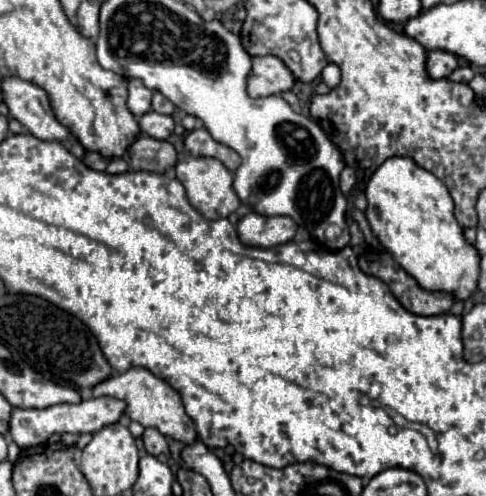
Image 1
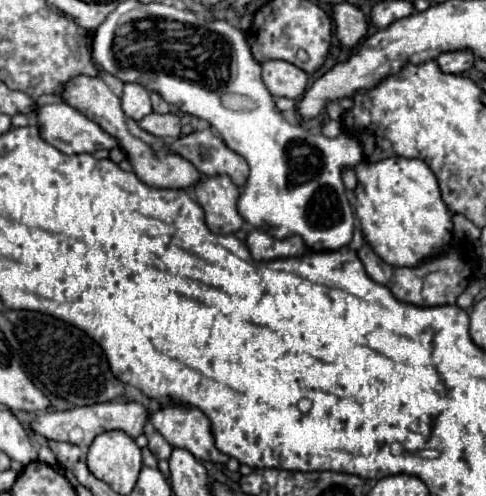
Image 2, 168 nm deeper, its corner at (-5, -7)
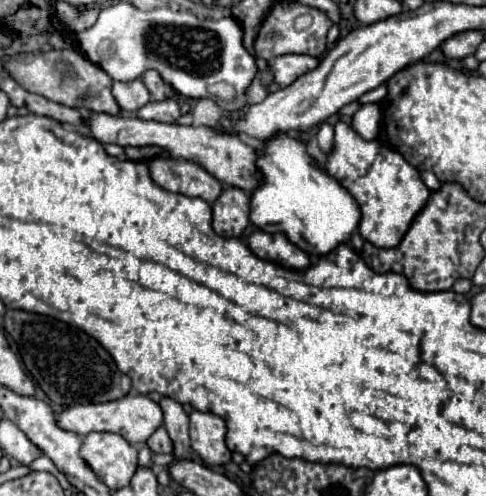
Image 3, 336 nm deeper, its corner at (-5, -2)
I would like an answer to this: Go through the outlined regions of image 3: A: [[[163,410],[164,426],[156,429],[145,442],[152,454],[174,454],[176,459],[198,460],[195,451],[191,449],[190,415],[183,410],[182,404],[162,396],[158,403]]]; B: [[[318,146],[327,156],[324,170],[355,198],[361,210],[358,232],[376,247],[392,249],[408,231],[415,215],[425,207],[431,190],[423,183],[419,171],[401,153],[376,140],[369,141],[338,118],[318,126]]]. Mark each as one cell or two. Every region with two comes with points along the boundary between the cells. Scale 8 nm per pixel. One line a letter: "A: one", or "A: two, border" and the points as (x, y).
A: two, border (164, 425), (173, 443), (173, 453)
B: two, border (333, 122), (332, 143), (327, 155)

